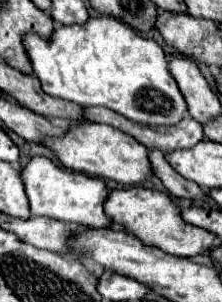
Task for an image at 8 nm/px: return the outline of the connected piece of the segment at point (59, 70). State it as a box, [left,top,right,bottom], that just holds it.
[23,16,187,126]

